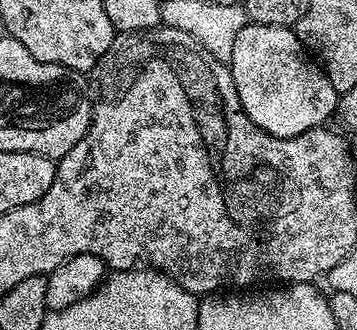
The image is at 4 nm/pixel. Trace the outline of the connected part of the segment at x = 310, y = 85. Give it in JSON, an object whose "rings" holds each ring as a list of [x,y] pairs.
{"rings":[[[249,21],[245,29],[237,33],[229,66],[245,113],[253,125],[273,137],[297,137],[309,129],[324,126],[327,118],[336,114],[340,92],[329,85],[327,74],[312,62],[290,27],[257,25]]]}

